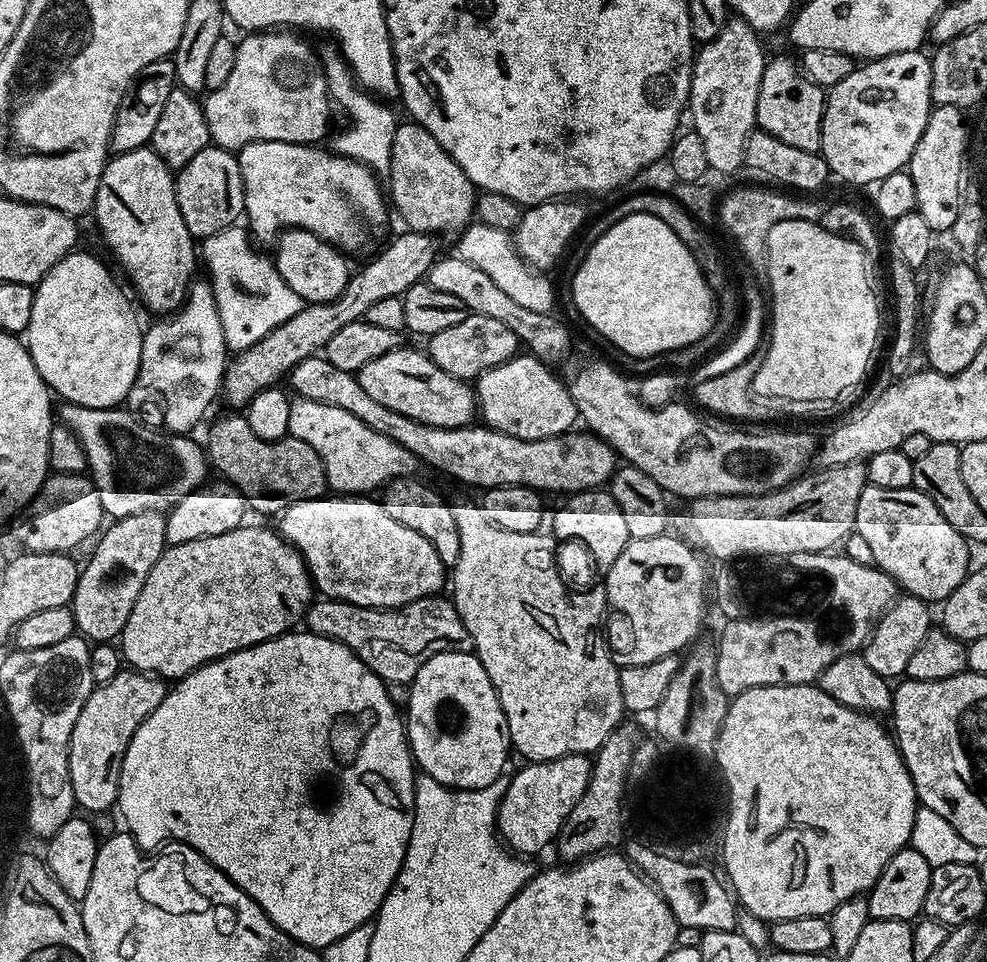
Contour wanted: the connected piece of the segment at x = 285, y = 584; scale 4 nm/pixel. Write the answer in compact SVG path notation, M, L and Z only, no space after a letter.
M248 527L165 547L118 637L123 663L129 669L175 682L211 660L221 660L223 656L291 632L299 620L301 623L305 619L314 599L314 585L300 551L287 544L279 531Z

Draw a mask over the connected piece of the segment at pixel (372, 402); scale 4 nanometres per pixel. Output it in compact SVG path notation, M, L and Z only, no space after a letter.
M320 354L298 362L298 366L294 366L291 370L291 380L293 388L291 391L299 399L322 402L330 406L338 406L338 410L347 410L349 414L354 414L354 418L366 422L366 426L370 426L370 430L378 430L378 434L382 434L386 438L398 442L398 446L410 450L410 454L416 457L421 465L429 464L430 467L437 468L438 471L445 472L446 475L453 476L454 479L461 480L462 483L469 484L472 488L480 488L479 490L520 484L523 488L535 488L541 494L547 494L547 492L575 494L596 490L607 485L612 479L612 473L618 467L616 451L607 442L598 436L593 436L587 430L581 430L581 432L569 430L561 436L551 436L541 440L523 440L522 438L514 438L510 434L496 432L487 426L479 426L480 428L476 428L477 426L467 428L426 426L414 418L406 418L406 414L398 414L398 410L390 410L390 406L382 406L382 402L377 402L372 395L366 394L366 390L362 390L362 386L356 381L353 373L338 370L338 366L334 366Z

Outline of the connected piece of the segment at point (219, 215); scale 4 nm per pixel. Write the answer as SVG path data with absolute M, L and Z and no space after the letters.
M209 146L204 148L186 166L182 166L175 173L176 197L178 210L182 210L182 222L186 222L186 230L190 230L193 238L213 236L222 230L233 227L236 219L244 216L244 183L240 173L239 159L229 149Z

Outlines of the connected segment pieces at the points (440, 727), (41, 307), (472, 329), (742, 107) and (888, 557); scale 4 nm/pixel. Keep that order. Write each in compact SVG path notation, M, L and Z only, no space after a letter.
M443 652L442 654L434 654L434 658L430 658L422 666L422 670L418 670L418 674L413 678L407 692L408 716L406 712L406 735L408 737L408 747L412 749L415 767L423 775L442 782L446 788L455 788L457 790L462 788L485 788L490 786L490 782L494 782L499 776L505 775L504 763L508 760L508 752L510 753L506 714L502 710L502 706L498 702L498 694L490 682L490 674L486 674L486 670L477 656L472 652Z
M73 250L67 256L62 257L56 265L54 265L43 278L40 283L35 285L34 291L34 310L30 314L30 322L26 333L26 343L28 345L28 353L32 355L34 366L38 370L38 374L46 383L49 389L61 401L69 404L77 404L78 406L86 406L87 408L115 408L123 405L127 401L130 394L130 386L134 386L134 378L138 374L138 366L140 365L140 355L142 354L142 324L136 321L136 312L132 309L130 301L124 297L122 289L116 285L116 280L112 277L112 272L99 260L96 256L91 256L88 252L80 252L81 250Z
M477 312L462 318L462 322L458 322L458 326L438 330L438 334L427 337L426 344L428 344L426 345L428 357L438 367L446 370L446 374L450 374L454 378L469 382L475 381L486 370L490 370L494 366L502 366L506 361L513 360L521 347L519 338L514 334L514 330L510 330L510 326L496 321L495 318L486 318L486 314Z
M730 18L722 26L722 34L708 44L700 44L692 61L692 81L688 95L687 115L692 115L691 131L702 138L706 145L706 162L715 172L736 172L744 164L744 147L748 136L757 127L758 86L762 86L762 74L766 63L761 33L755 32L744 20Z
M865 484L862 490L862 498L858 498L858 514L856 515L856 526L854 529L862 538L866 538L866 543L874 553L874 565L881 568L891 580L907 595L917 596L920 600L929 602L943 602L962 582L967 578L970 571L968 565L969 541L965 540L946 518L942 518L942 510L926 498L917 488L903 488L902 490L882 490L882 486Z

